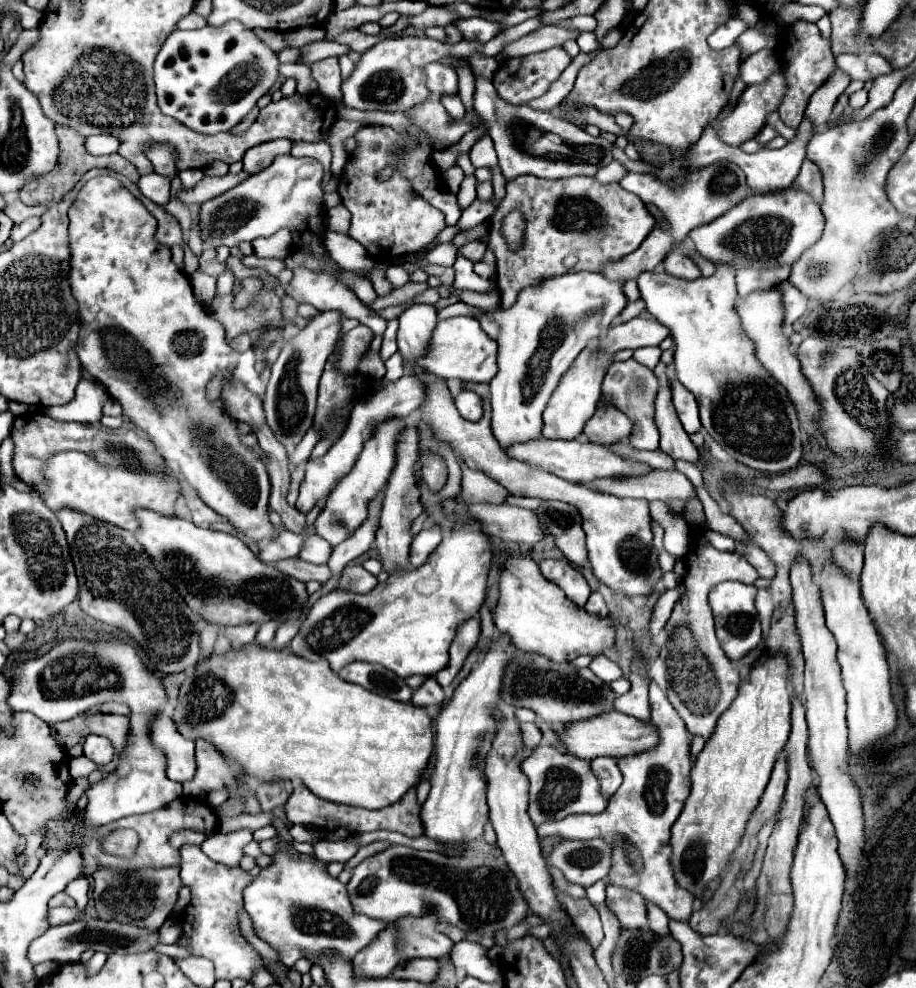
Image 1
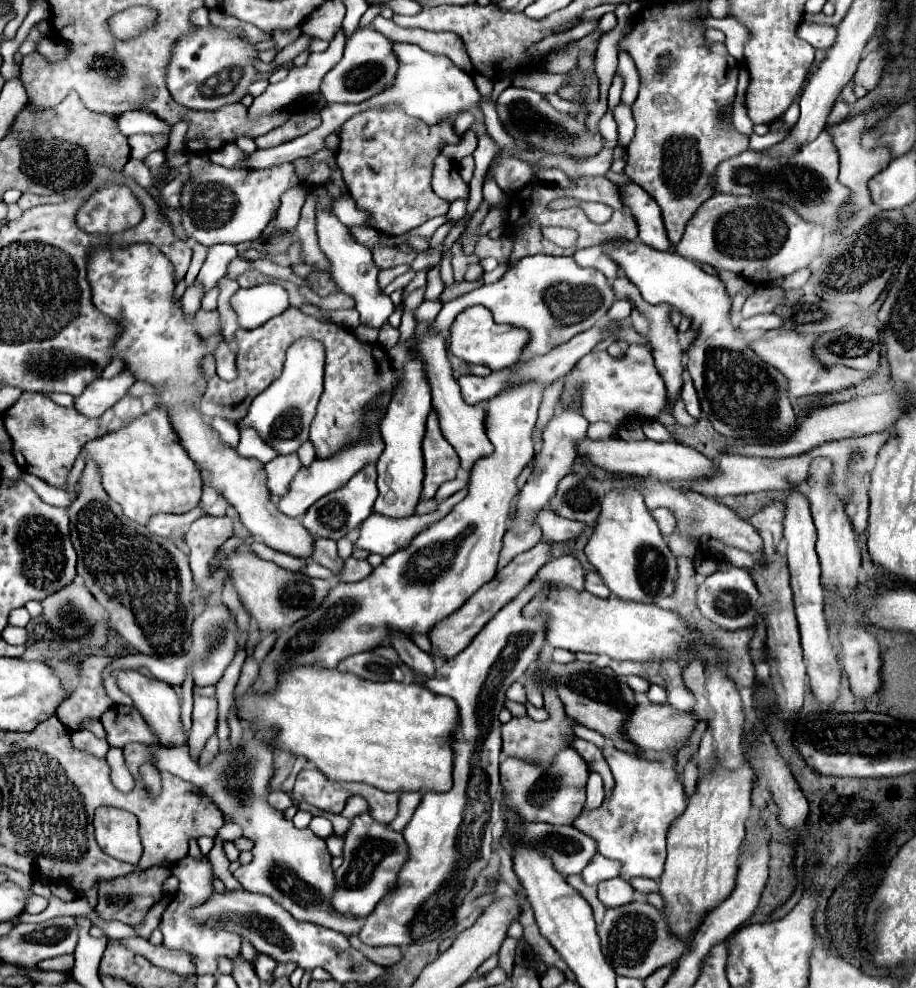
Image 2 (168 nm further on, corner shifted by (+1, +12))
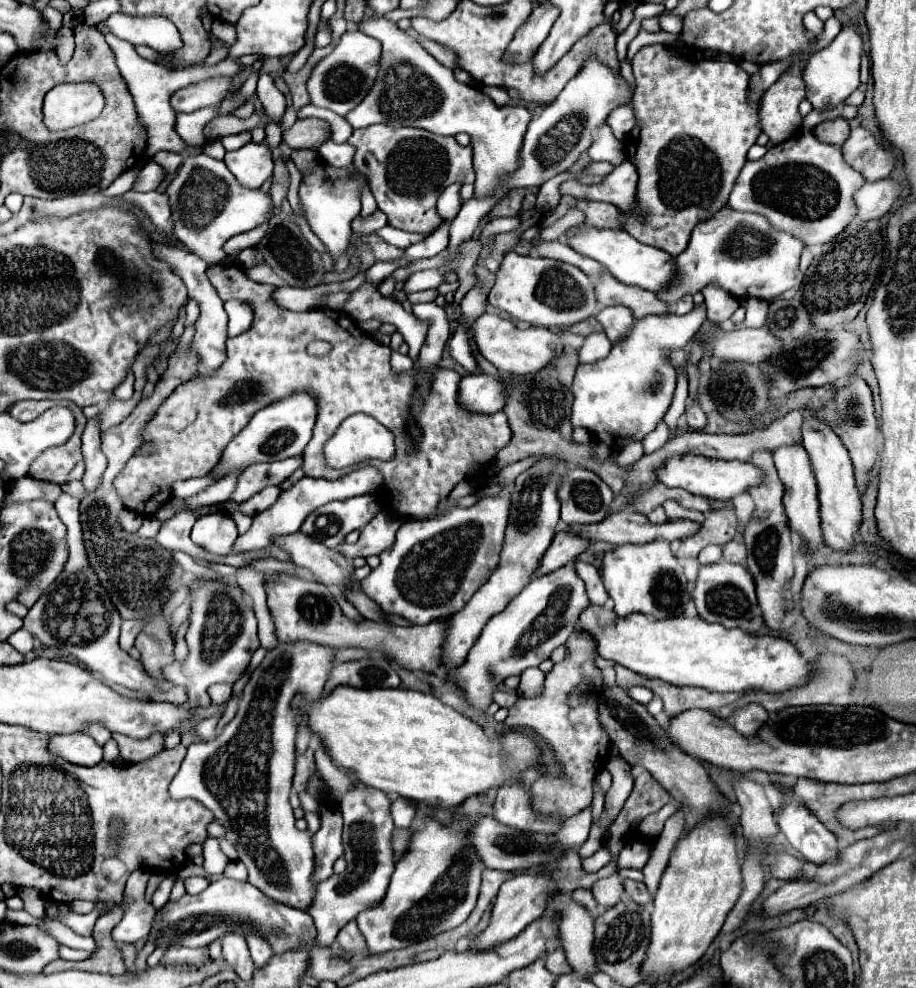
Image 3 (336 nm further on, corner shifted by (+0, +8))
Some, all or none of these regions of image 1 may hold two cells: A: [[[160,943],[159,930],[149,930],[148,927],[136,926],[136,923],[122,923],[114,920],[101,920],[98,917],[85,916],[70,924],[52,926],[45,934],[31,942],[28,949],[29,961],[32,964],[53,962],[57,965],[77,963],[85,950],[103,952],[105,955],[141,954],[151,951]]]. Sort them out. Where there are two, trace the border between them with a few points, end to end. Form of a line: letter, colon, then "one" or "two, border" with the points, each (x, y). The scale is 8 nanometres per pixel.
A: one

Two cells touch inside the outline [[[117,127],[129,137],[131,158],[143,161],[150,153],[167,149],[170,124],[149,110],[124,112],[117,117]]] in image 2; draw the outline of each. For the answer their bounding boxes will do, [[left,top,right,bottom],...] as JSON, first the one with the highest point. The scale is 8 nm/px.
[[117,109,171,137],[128,134,168,161]]

